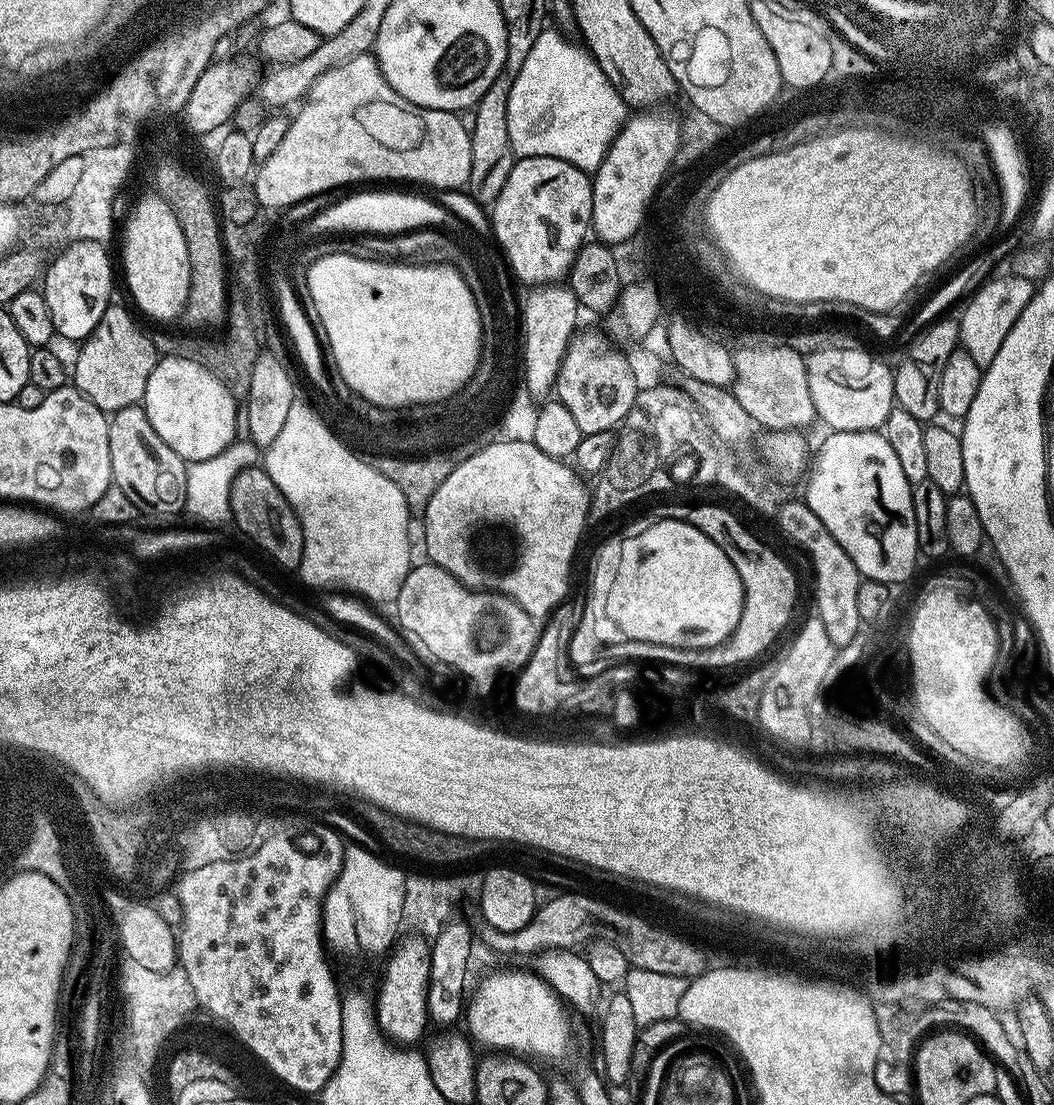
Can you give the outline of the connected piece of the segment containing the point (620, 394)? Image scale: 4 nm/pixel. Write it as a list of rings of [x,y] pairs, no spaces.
[[[577,331],[572,341],[569,342],[564,355],[564,361],[556,379],[554,396],[555,399],[562,402],[562,406],[566,406],[566,410],[570,410],[570,414],[574,414],[574,418],[578,421],[578,430],[582,430],[584,435],[598,434],[600,431],[613,431],[626,418],[630,406],[634,406],[637,391],[627,355],[612,348],[607,338],[600,332]]]

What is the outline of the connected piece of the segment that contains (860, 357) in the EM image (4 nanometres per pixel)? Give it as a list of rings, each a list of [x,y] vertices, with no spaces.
[[[863,347],[852,350],[818,350],[806,360],[806,378],[810,382],[810,398],[814,398],[814,410],[817,417],[825,420],[833,432],[871,432],[883,429],[890,410],[894,407],[893,369],[884,364],[879,355],[871,356],[863,352]]]

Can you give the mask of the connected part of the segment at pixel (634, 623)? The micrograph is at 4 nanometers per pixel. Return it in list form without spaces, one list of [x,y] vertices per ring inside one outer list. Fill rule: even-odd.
[[[661,520],[650,523],[650,531],[644,536],[636,536],[634,542],[630,542],[628,548],[624,548],[624,564],[620,564],[620,580],[616,580],[616,588],[612,588],[612,616],[620,620],[620,628],[624,632],[632,632],[632,640],[640,640],[644,644],[665,644],[671,648],[709,648],[718,646],[738,626],[738,618],[742,618],[742,606],[744,605],[744,587],[742,578],[738,578],[738,570],[730,562],[730,558],[702,530],[698,530],[687,520]]]

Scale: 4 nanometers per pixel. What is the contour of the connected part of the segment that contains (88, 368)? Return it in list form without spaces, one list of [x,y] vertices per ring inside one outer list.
[[[119,302],[108,305],[98,322],[98,326],[94,326],[92,333],[79,345],[79,351],[77,365],[70,373],[70,380],[83,396],[90,398],[90,402],[94,402],[94,406],[101,408],[106,414],[111,414],[123,408],[137,407],[143,401],[146,382],[154,370],[158,353],[153,337],[147,336],[136,325],[135,318]]]

